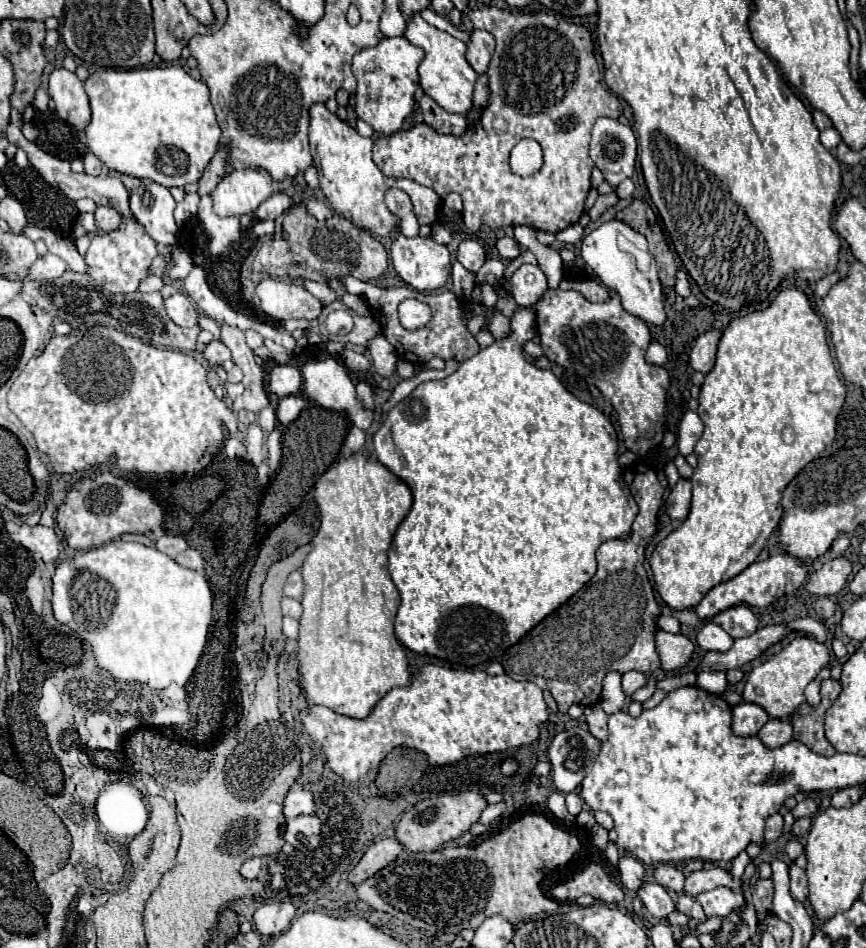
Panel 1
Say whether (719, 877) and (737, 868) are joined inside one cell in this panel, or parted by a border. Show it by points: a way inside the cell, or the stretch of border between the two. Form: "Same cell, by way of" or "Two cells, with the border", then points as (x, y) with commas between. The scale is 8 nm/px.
Two cells, with the border (728, 868), (728, 871), (733, 875), (733, 878), (739, 879), (741, 878), (741, 876), (743, 876), (748, 864), (753, 861)

